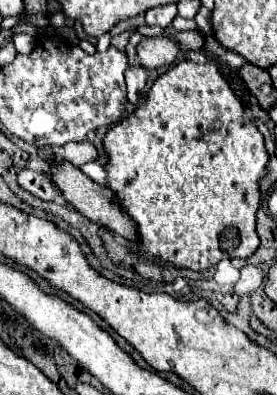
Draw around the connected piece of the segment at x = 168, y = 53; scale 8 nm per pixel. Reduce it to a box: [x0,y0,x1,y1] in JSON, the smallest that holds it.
[136,36,180,68]

